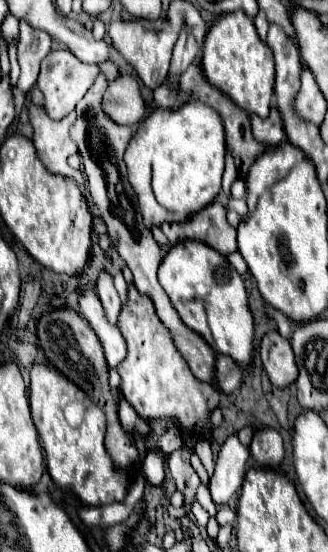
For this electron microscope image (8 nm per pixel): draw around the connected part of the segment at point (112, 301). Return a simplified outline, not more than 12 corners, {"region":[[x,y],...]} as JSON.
{"region":[[100,272],[96,290],[108,322],[118,322],[120,298],[112,278]]}

